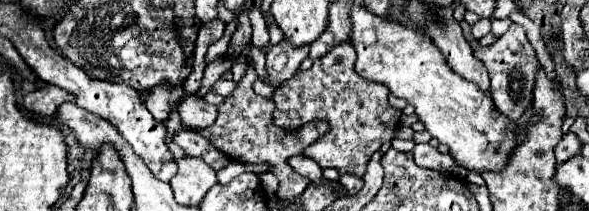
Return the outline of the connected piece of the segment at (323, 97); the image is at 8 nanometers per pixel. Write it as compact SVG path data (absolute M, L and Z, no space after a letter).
M350 43L338 45L334 53L314 61L308 71L298 71L292 79L274 91L274 123L282 125L284 129L296 129L314 119L328 119L330 133L316 145L310 145L304 155L312 157L322 169L336 167L340 173L354 173L362 177L372 153L378 151L382 143L394 139L396 123L402 115L400 109L390 107L388 93L390 91L384 85L364 81L360 75L356 75L354 49Z

